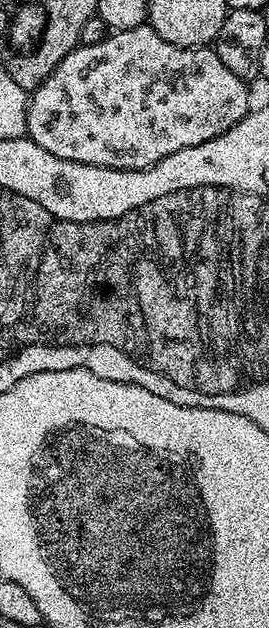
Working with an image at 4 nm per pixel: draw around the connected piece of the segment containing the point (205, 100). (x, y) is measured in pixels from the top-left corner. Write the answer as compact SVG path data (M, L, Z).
M144 24L132 31L121 31L119 33L108 33L105 40L97 44L82 44L75 47L57 68L48 76L37 89L30 91L27 99L27 133L45 152L53 152L61 160L73 160L77 164L89 164L90 166L104 166L114 170L148 170L153 164L165 160L173 152L181 152L181 148L196 146L202 142L213 140L224 134L229 128L233 128L252 109L253 103L247 95L248 83L242 78L233 76L225 64L221 64L221 56L211 46L178 46L169 44L169 40L161 40L157 32L149 24Z

